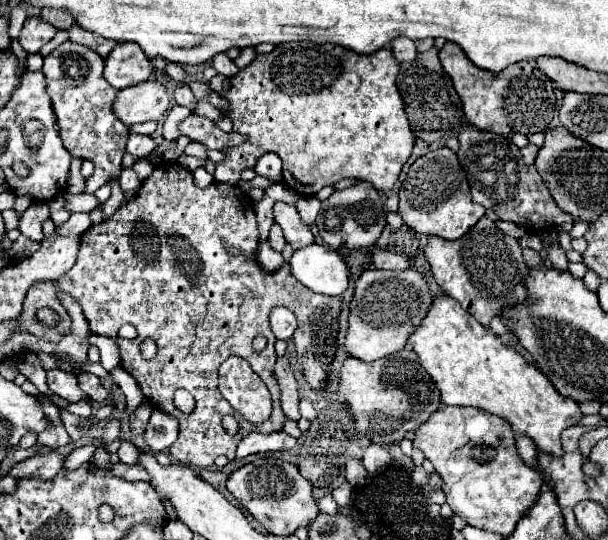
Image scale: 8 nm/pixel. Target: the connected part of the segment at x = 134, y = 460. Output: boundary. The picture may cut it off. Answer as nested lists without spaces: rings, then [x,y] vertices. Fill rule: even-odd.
[[[122,442],[120,450],[118,450],[118,458],[122,464],[128,464],[128,466],[136,466],[138,464],[138,450],[134,444],[130,442]]]

